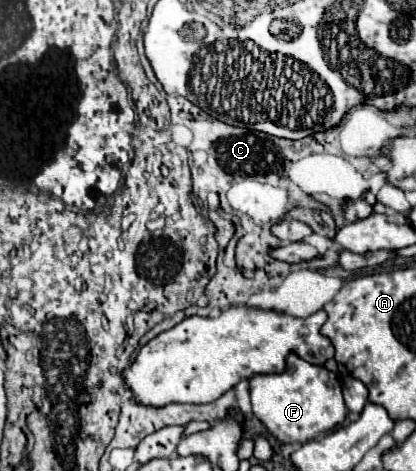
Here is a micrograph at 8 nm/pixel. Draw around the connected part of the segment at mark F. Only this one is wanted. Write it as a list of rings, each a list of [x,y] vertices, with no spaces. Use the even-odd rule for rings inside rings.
[[[296,354],[288,356],[282,374],[258,374],[250,380],[252,412],[280,444],[304,444],[344,422],[348,410],[342,380],[324,366],[314,366]]]

